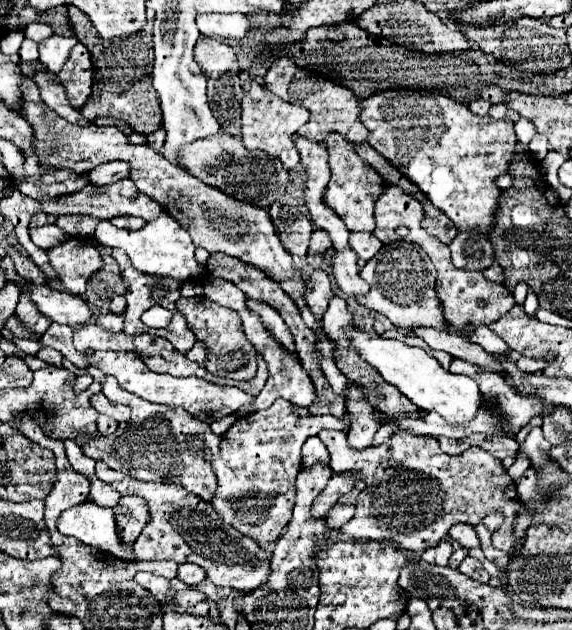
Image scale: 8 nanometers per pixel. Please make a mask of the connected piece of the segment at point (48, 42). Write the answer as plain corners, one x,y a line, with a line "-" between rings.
52,34
50,38
42,40
38,44
38,50
40,50
40,62
54,74
60,72
60,68
66,64
68,56
70,56
70,50
78,44
78,38
76,36
58,36
58,34

